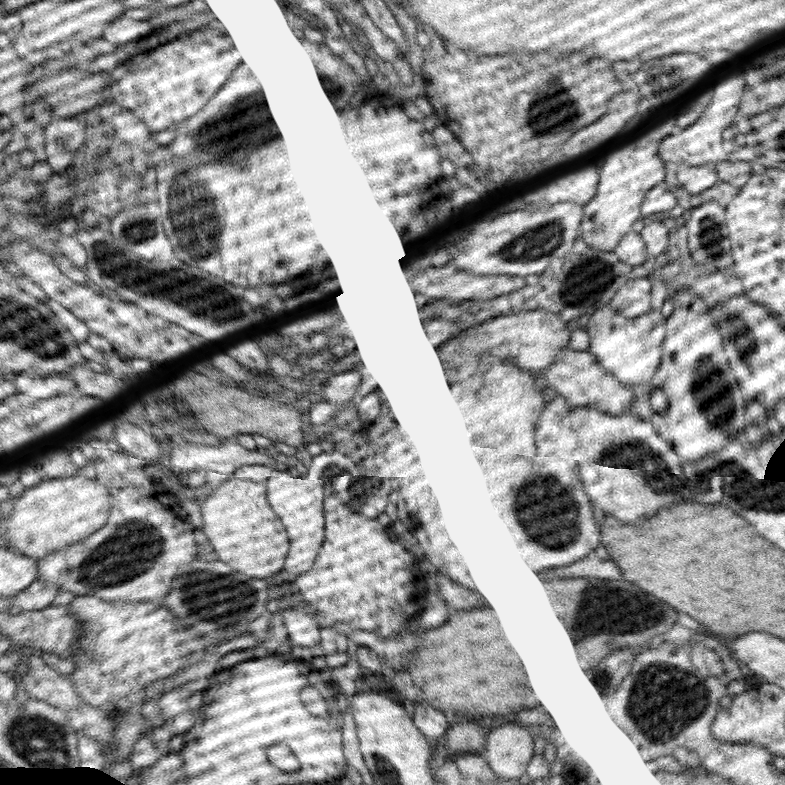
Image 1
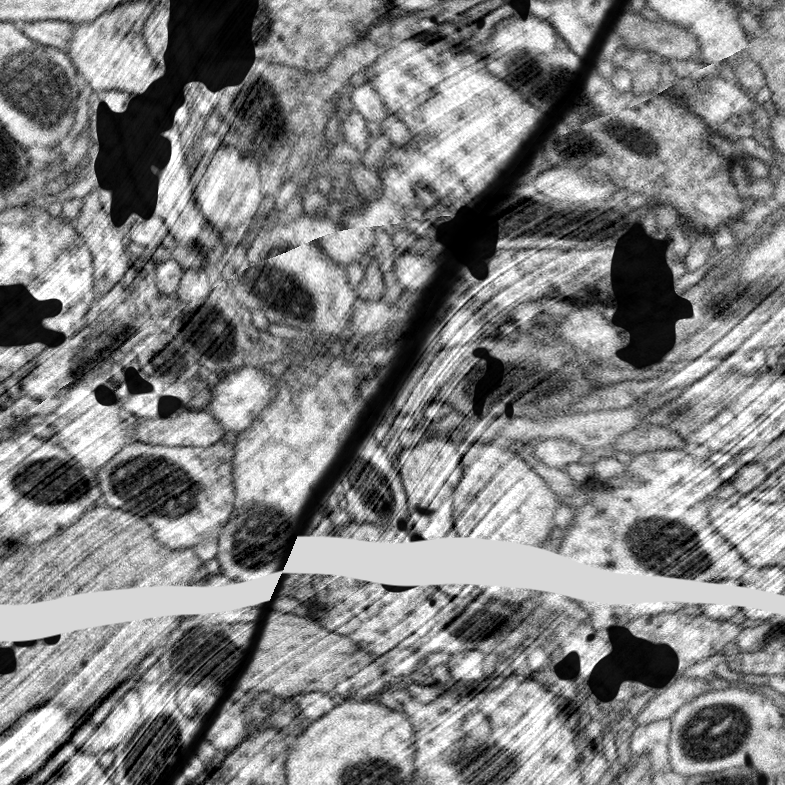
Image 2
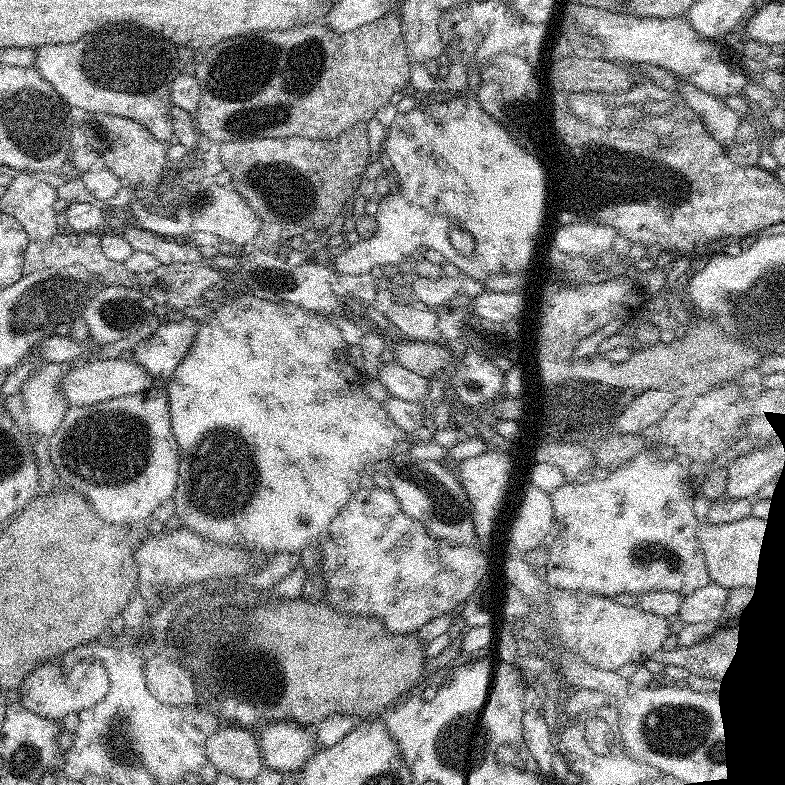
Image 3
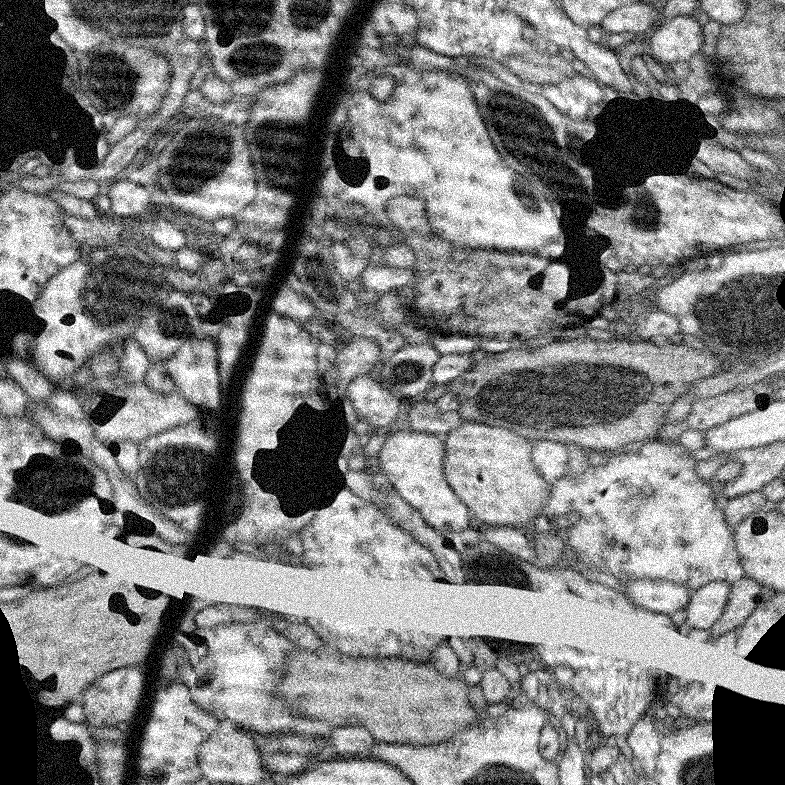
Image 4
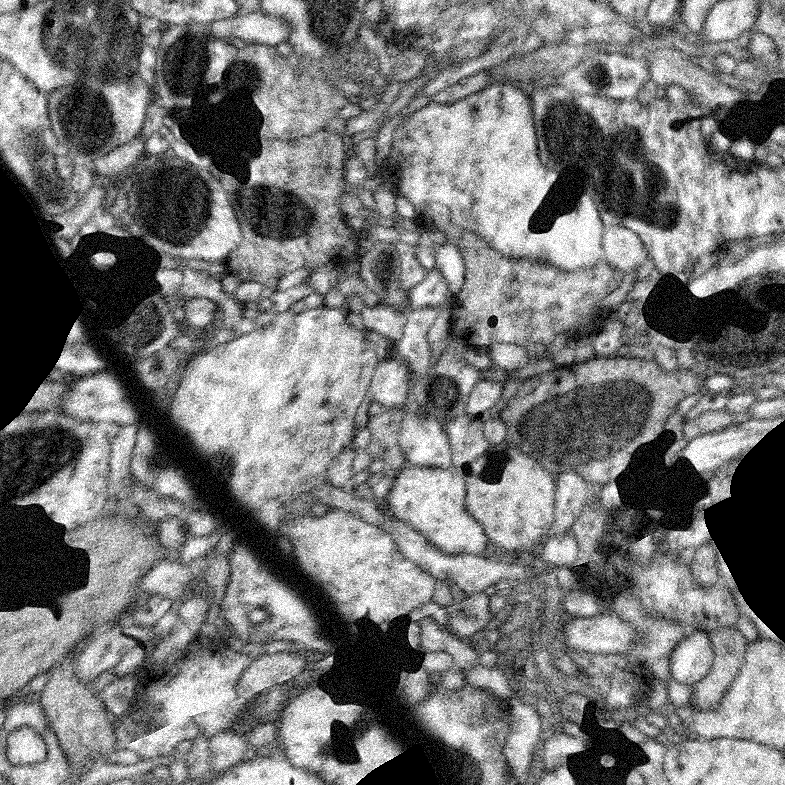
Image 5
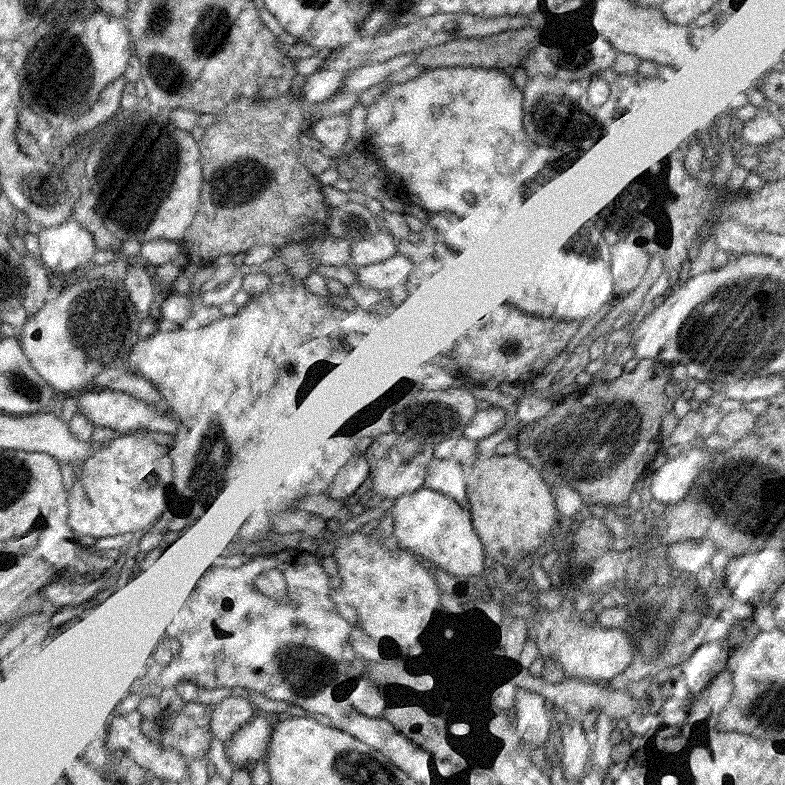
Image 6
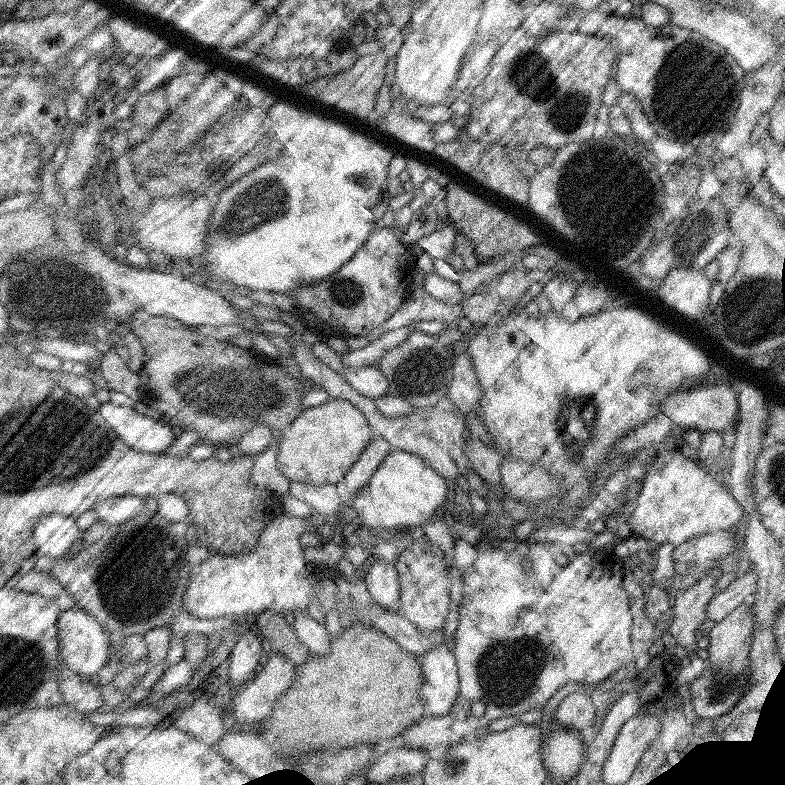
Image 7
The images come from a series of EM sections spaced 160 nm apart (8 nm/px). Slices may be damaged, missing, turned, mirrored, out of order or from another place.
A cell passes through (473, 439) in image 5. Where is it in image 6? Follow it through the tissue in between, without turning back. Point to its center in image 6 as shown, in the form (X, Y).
(457, 448)

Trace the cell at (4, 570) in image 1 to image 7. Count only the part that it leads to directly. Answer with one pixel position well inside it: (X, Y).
(83, 643)

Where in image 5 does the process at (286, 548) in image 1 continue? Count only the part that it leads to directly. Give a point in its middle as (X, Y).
(512, 497)

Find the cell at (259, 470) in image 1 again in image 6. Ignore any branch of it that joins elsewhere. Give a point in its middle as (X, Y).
(438, 532)

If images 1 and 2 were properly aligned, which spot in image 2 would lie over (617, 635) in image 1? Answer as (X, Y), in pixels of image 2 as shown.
(197, 673)

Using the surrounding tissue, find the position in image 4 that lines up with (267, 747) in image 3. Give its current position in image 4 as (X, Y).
(272, 752)

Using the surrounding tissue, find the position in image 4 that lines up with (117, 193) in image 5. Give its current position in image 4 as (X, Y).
(135, 148)

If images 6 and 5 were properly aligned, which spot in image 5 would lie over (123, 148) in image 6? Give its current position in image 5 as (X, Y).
(152, 179)

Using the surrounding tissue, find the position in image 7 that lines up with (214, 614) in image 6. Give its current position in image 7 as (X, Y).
(587, 611)

